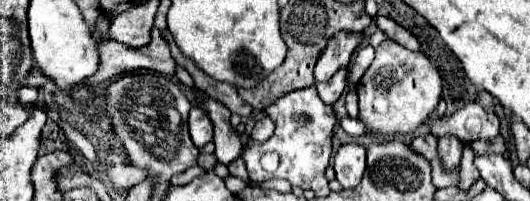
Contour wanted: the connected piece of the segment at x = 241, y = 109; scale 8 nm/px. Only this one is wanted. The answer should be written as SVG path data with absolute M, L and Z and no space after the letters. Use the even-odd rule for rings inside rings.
M165 30L165 40L167 40L167 44L169 44L169 50L171 50L175 62L177 62L179 66L183 66L183 68L193 76L195 86L197 86L199 90L207 92L211 98L219 100L223 106L227 106L231 112L239 114L241 118L249 118L249 116L253 114L253 108L237 94L235 86L225 84L225 82L217 82L217 80L209 78L209 76L207 76L203 70L199 70L189 58L185 58L185 54L181 54L181 50L177 48L177 44L173 42L173 36L169 34L169 30Z

